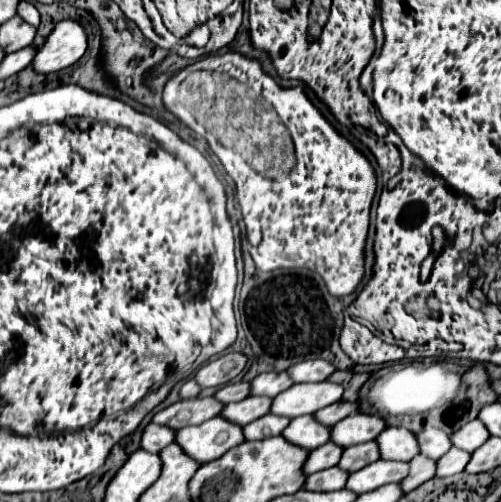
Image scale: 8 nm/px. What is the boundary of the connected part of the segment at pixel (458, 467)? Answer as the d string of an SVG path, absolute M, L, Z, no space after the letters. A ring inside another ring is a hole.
M454 447L454 451L448 451L448 455L438 459L438 473L436 475L438 477L448 477L448 475L462 473L466 469L470 457L472 457L472 453Z

